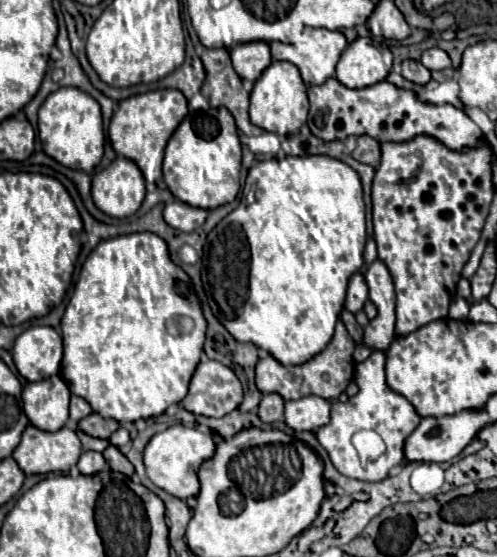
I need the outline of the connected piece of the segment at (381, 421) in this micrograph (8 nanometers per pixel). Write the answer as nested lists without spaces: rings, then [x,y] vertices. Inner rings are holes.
[[[372,351],[372,355],[358,363],[354,369],[354,381],[360,387],[358,395],[350,397],[346,403],[334,401],[332,403],[332,411],[330,411],[330,423],[324,425],[322,429],[316,431],[316,437],[320,441],[320,445],[328,451],[334,467],[352,479],[362,479],[362,481],[382,481],[382,477],[388,477],[388,473],[396,467],[402,465],[404,461],[404,453],[402,453],[402,445],[404,439],[418,427],[420,417],[418,413],[414,413],[414,407],[410,405],[410,401],[406,401],[406,397],[394,393],[388,385],[386,385],[386,377],[384,377],[384,365],[386,365],[386,351]],[[360,429],[372,429],[376,431],[382,441],[386,443],[386,453],[376,459],[374,463],[368,465],[360,465],[358,455],[354,455],[354,447],[350,443],[352,435]]]

